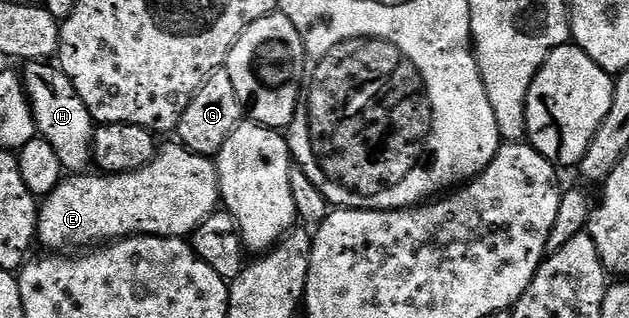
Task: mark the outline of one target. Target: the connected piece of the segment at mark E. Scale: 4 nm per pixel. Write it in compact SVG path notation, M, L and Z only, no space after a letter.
M178 141L168 147L160 146L153 161L139 171L120 175L106 173L79 173L64 178L51 195L42 200L39 209L37 239L51 253L68 249L87 249L104 241L118 241L133 235L156 235L162 239L189 237L220 206L219 169L214 158L198 155Z

